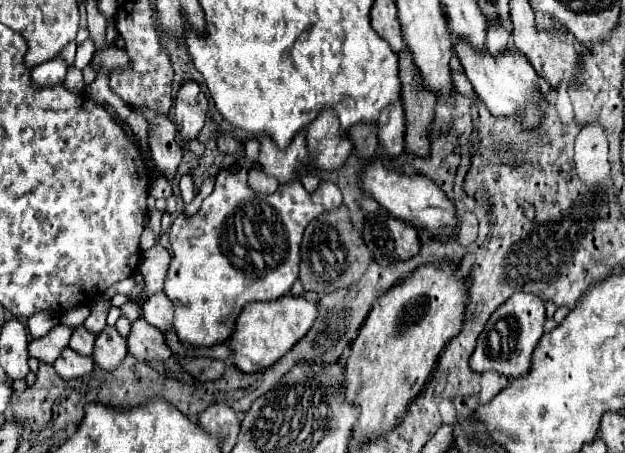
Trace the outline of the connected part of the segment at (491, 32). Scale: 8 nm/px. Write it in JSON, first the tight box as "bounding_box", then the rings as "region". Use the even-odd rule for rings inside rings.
{"bounding_box":[488,27,510,55],"region":[[[488,27],[488,49],[498,55],[510,45],[510,33],[504,27]]]}

